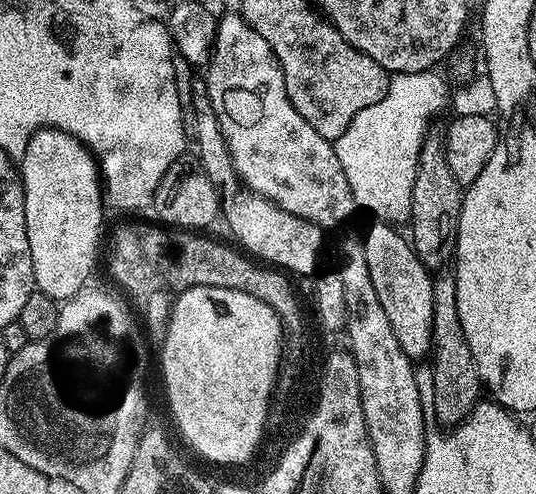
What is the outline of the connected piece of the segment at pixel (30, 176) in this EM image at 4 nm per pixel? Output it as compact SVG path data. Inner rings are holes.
M42 127L31 137L27 149L21 154L19 160L19 170L21 173L21 184L25 194L25 216L27 217L27 245L31 245L31 265L35 269L35 281L37 282L36 290L47 293L47 297L58 301L64 301L75 293L85 290L90 282L89 274L93 271L93 266L97 263L97 250L101 247L101 226L105 223L105 211L107 204L103 198L103 180L97 165L96 159L93 158L92 151L85 144L80 143L74 135L69 135L65 131L56 131L54 127Z

